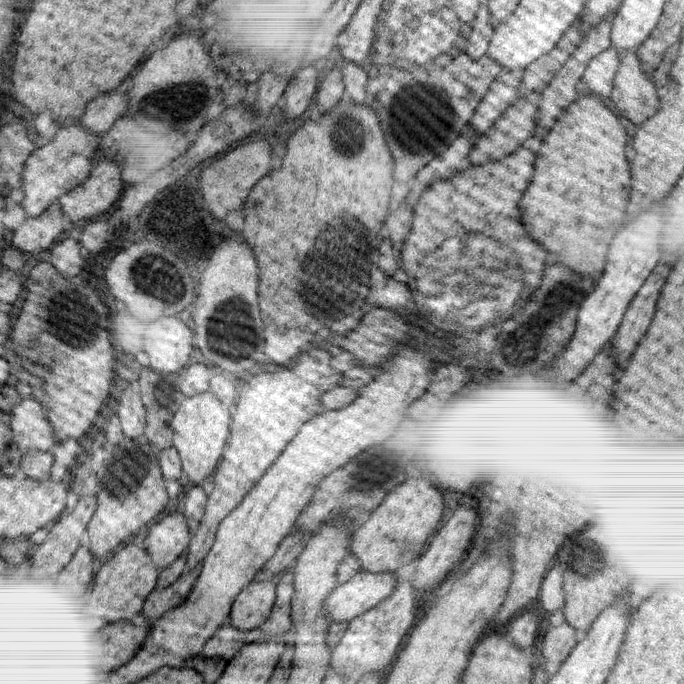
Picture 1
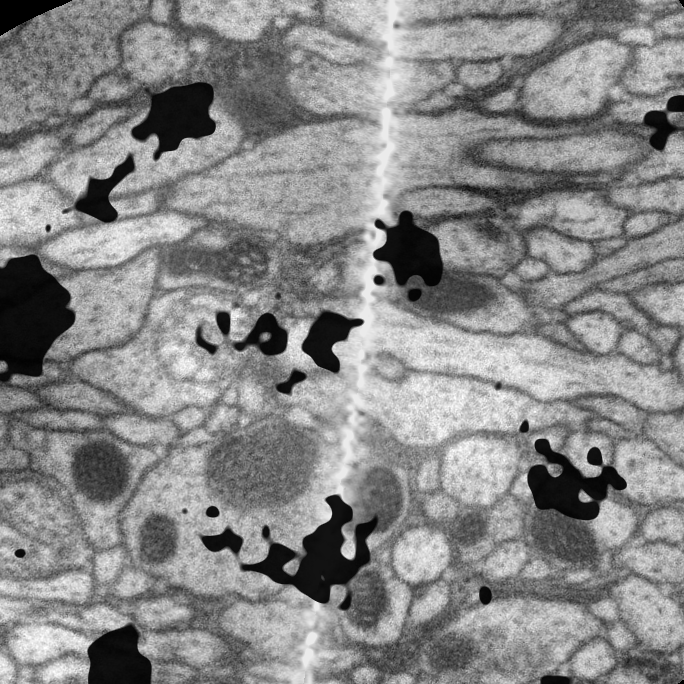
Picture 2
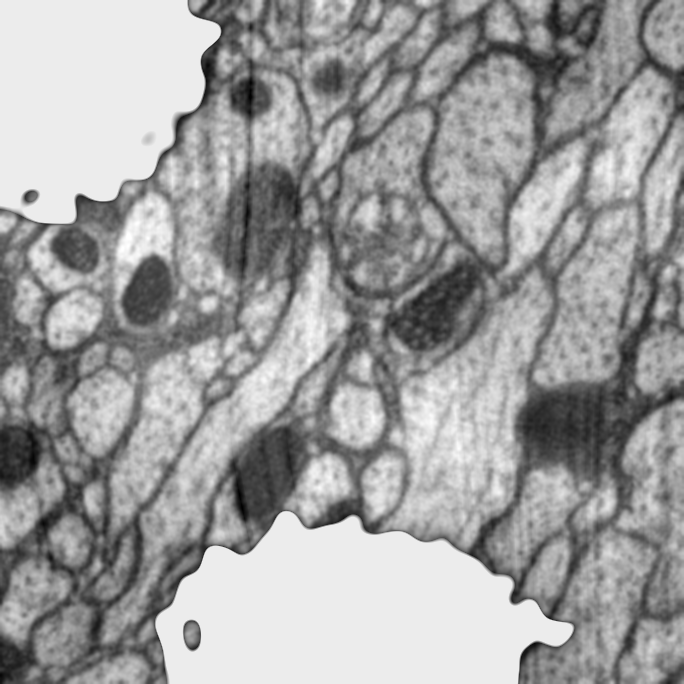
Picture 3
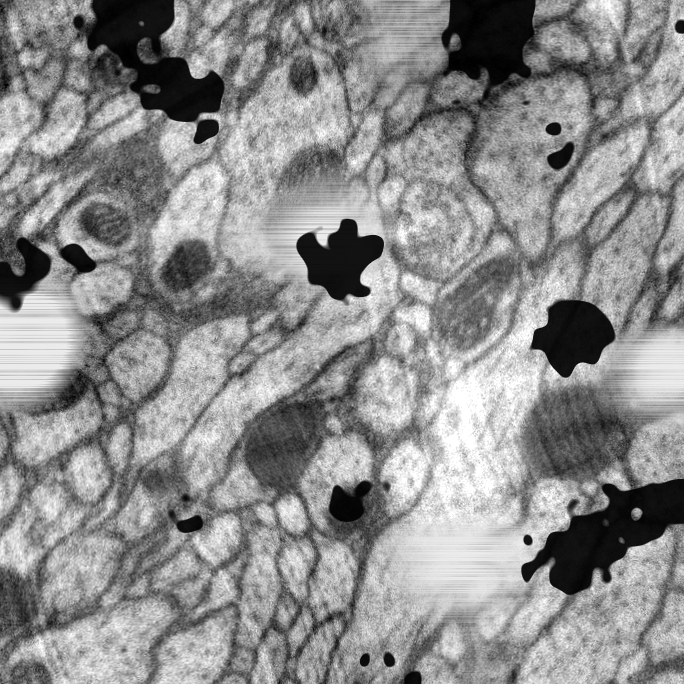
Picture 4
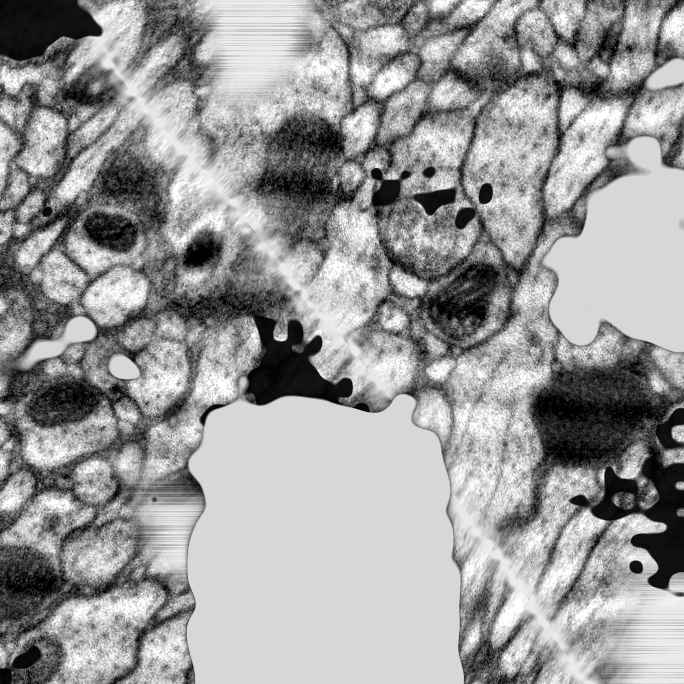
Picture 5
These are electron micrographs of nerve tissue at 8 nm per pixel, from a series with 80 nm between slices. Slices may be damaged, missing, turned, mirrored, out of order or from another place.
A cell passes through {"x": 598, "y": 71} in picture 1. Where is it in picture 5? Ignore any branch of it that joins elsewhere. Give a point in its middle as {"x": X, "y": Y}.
{"x": 535, "y": 30}

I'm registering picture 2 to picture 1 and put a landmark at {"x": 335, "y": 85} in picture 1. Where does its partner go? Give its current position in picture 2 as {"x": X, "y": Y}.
{"x": 126, "y": 577}

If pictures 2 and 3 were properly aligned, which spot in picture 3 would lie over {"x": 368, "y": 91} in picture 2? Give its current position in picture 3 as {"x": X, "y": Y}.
{"x": 536, "y": 524}

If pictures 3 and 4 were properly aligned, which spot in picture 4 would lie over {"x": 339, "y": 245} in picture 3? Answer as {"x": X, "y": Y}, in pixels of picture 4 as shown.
{"x": 389, "y": 224}

